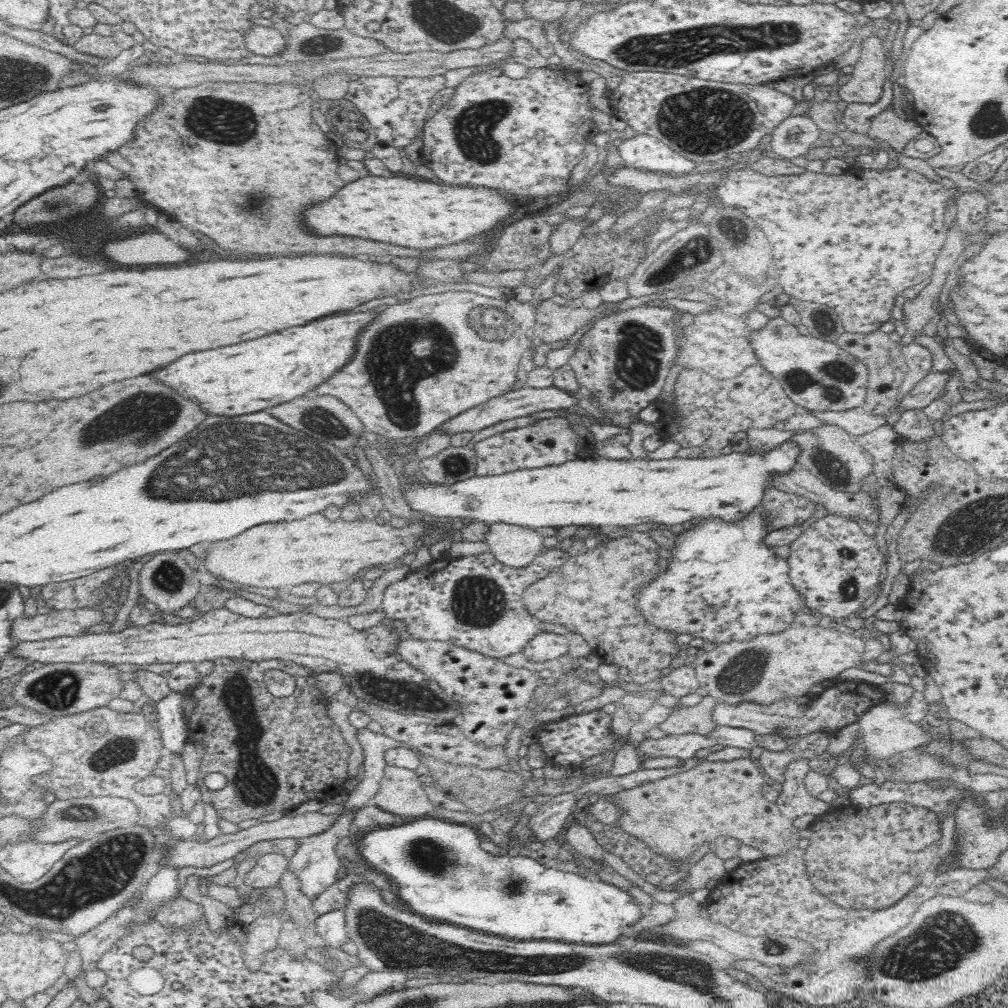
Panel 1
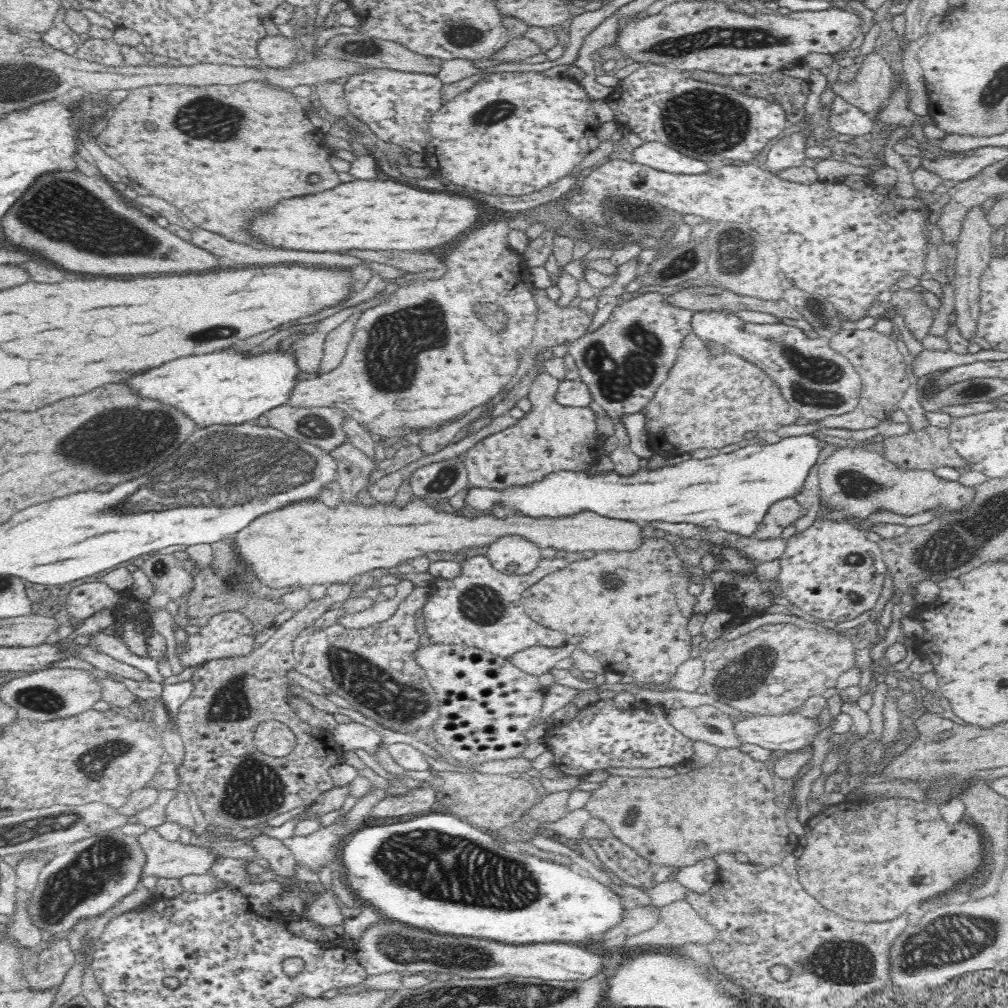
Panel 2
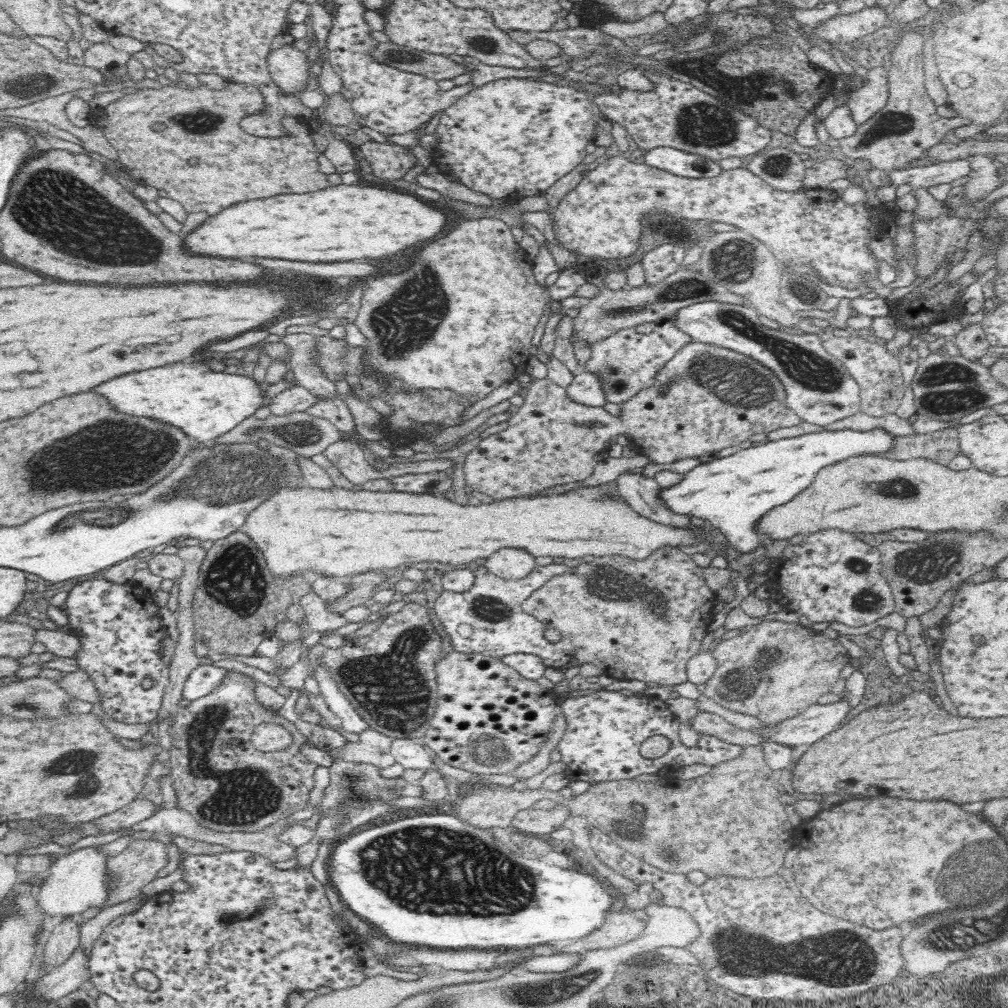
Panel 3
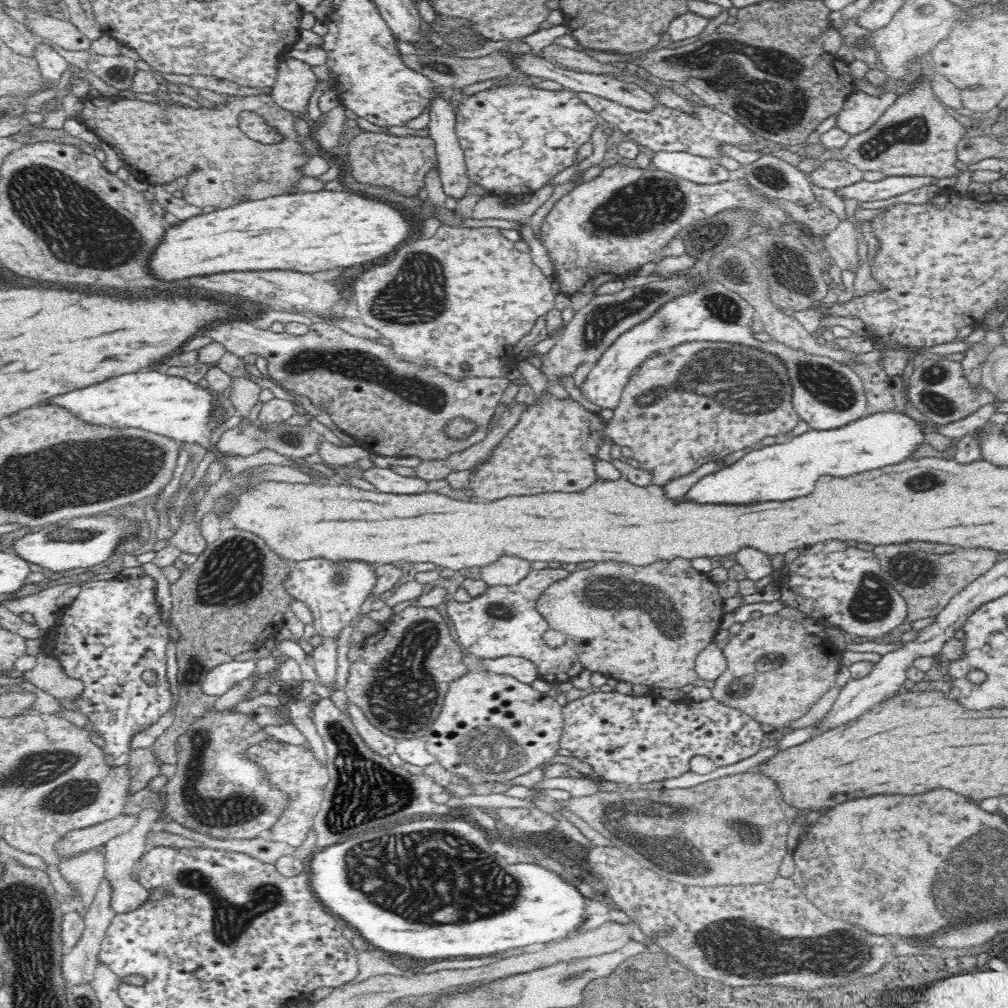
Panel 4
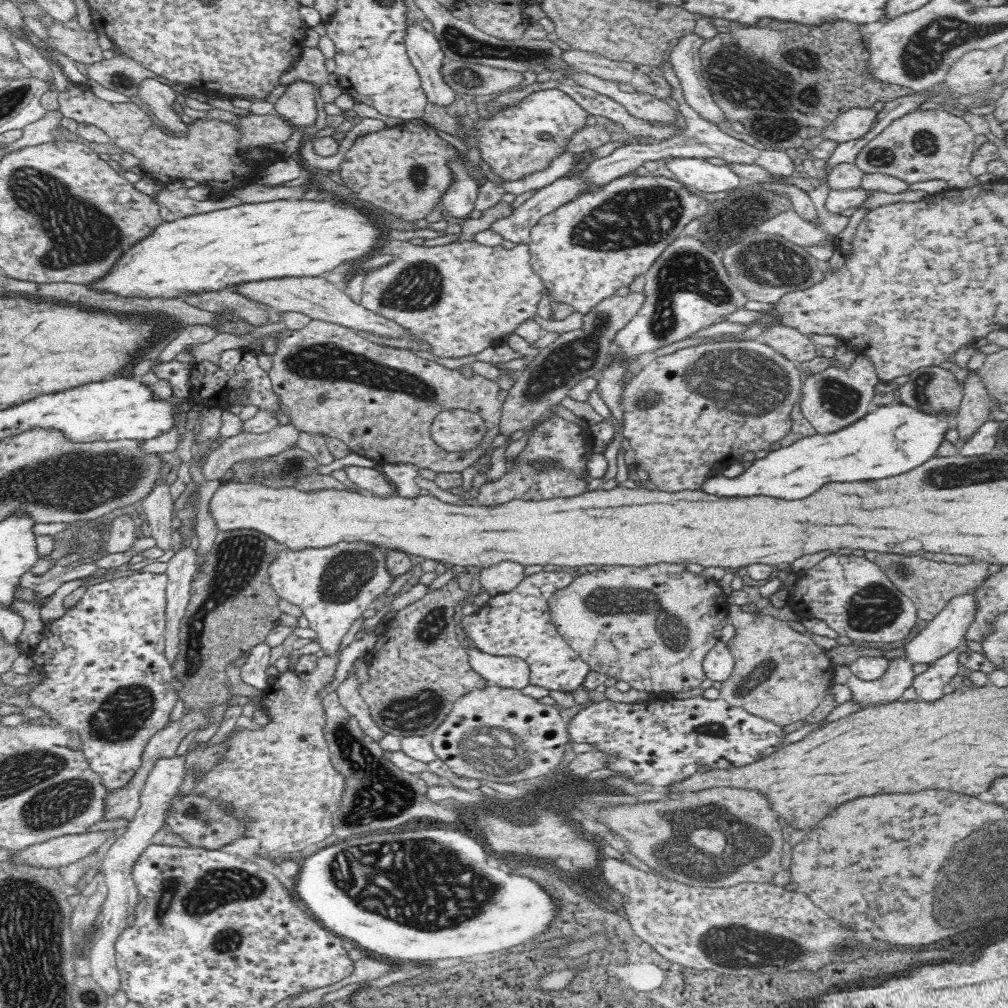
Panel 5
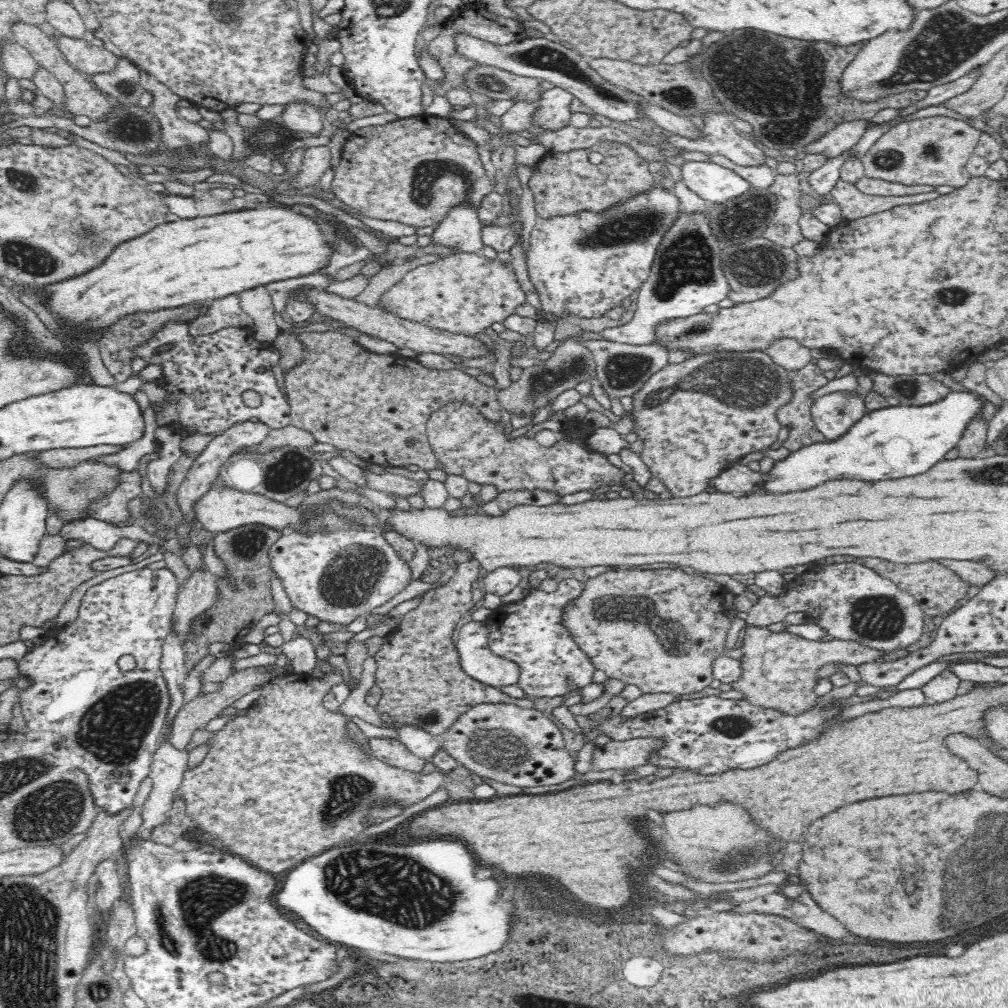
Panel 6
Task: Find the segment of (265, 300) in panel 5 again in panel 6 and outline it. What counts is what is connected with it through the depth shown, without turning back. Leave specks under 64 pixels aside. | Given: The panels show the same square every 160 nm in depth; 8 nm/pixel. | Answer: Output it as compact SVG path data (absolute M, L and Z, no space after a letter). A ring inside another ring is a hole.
M306 286L294 289L288 300L308 301L308 303L312 303L314 312L318 312L321 316L344 322L344 324L362 333L392 342L398 349L410 349L417 353L458 354L458 356L463 356L464 359L488 354L488 348L481 341L478 341L477 338L474 339L474 337L470 338L463 334L449 333L448 331L435 329L408 319L401 319L398 315L378 306L370 307L350 298L343 298L338 294L332 294L322 288Z

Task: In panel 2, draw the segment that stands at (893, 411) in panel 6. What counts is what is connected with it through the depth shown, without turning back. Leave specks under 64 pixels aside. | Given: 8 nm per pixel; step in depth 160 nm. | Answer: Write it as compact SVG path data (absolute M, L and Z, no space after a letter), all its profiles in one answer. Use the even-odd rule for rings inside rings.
M803 435L784 438L781 442L768 445L752 443L743 444L735 451L719 452L704 459L688 459L676 466L662 466L656 470L640 468L632 476L618 476L618 472L606 472L606 470L556 470L546 474L540 480L526 482L526 484L512 485L502 490L495 488L482 488L469 485L466 488L466 504L474 506L476 510L490 512L498 502L504 506L512 506L510 510L516 510L524 516L532 518L560 518L570 516L582 510L592 510L600 516L614 518L614 520L632 520L632 522L692 522L698 526L716 526L720 530L733 532L740 536L753 536L756 526L762 522L768 508L782 500L782 498L794 497L802 490L808 470L816 464L818 452L823 447L822 442L814 436Z

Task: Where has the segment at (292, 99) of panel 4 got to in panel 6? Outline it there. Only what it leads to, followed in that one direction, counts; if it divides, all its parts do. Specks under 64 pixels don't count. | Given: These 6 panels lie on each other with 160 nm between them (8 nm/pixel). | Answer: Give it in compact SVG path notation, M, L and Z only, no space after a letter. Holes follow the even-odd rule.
M294 100L284 105L284 110L277 118L277 122L296 132L309 132L317 135L322 130L322 114L316 106L303 100Z

